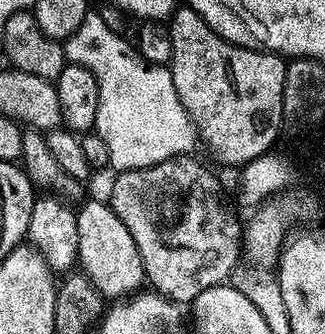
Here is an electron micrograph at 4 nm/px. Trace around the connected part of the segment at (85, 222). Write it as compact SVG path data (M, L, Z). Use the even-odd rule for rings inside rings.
M90 200L77 209L78 264L83 275L105 298L124 298L135 293L145 283L146 277L138 246L130 238L130 230L122 226L122 218L114 214L107 201Z

